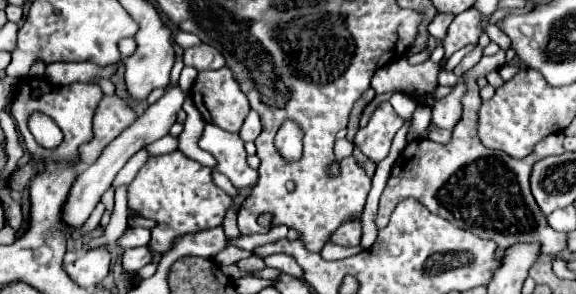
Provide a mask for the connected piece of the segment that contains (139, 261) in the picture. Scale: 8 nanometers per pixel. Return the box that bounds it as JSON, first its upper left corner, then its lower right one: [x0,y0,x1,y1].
[121,247,151,273]

